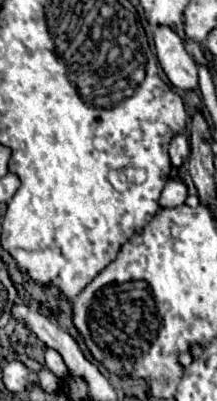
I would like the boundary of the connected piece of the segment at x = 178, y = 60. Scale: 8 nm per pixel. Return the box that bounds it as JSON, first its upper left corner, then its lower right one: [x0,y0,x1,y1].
[155,27,199,91]

